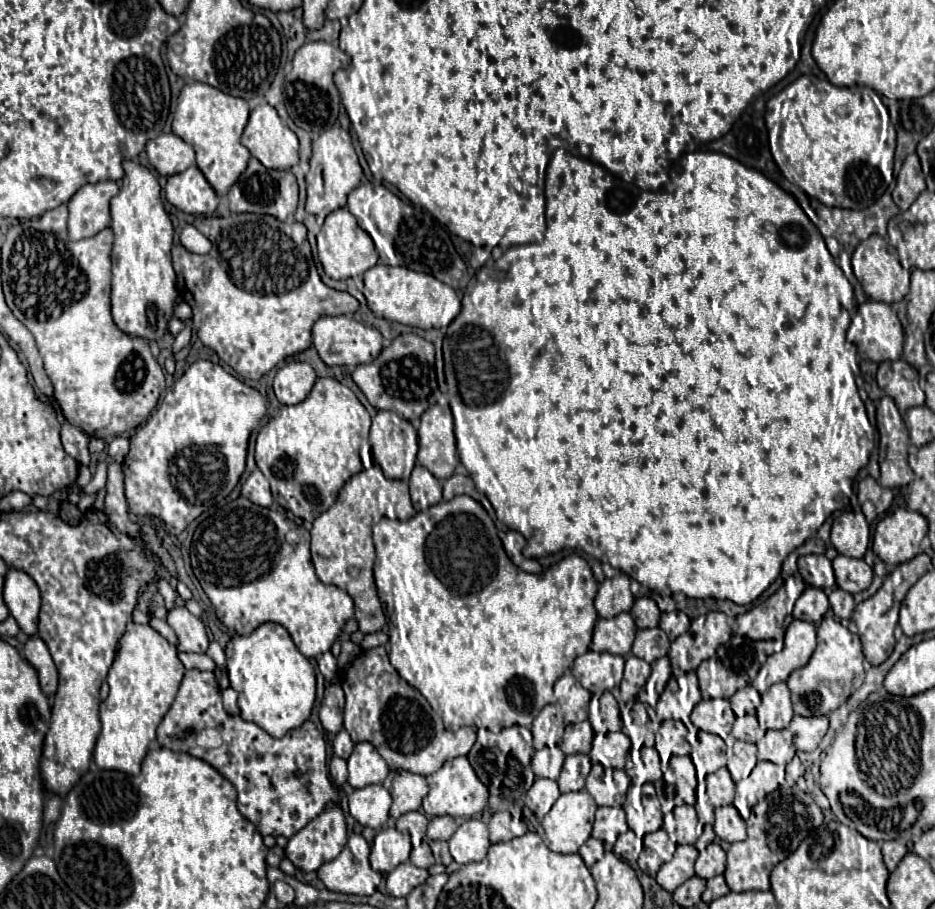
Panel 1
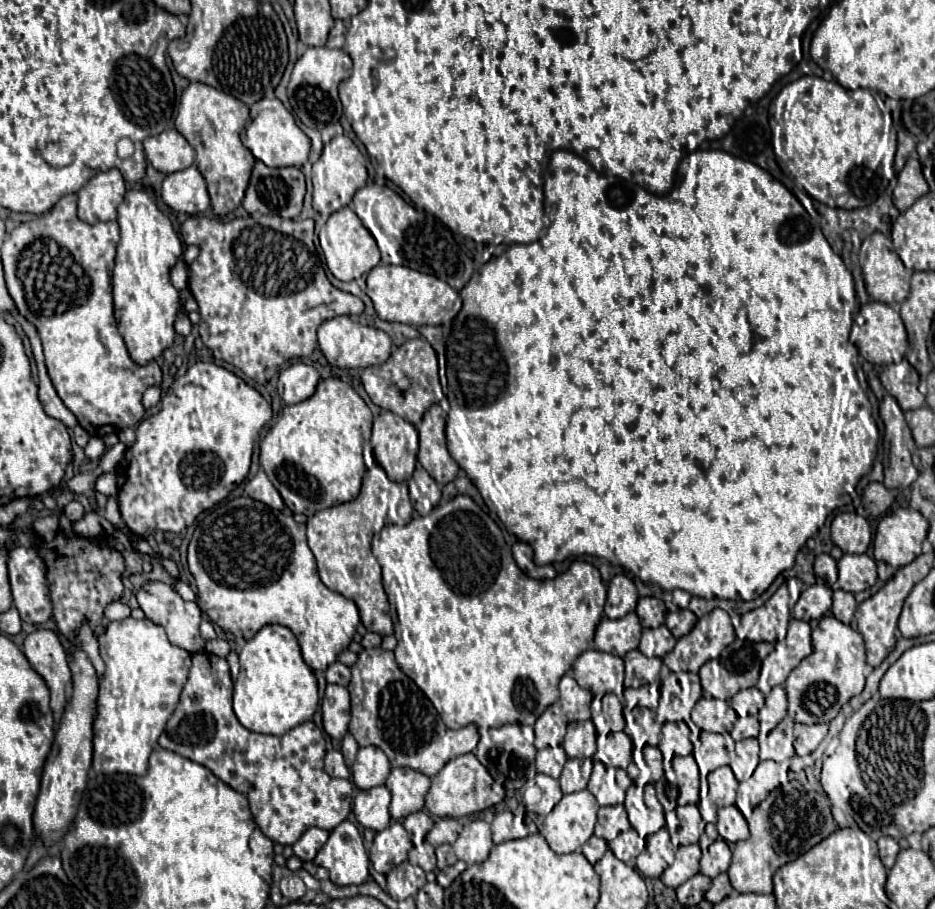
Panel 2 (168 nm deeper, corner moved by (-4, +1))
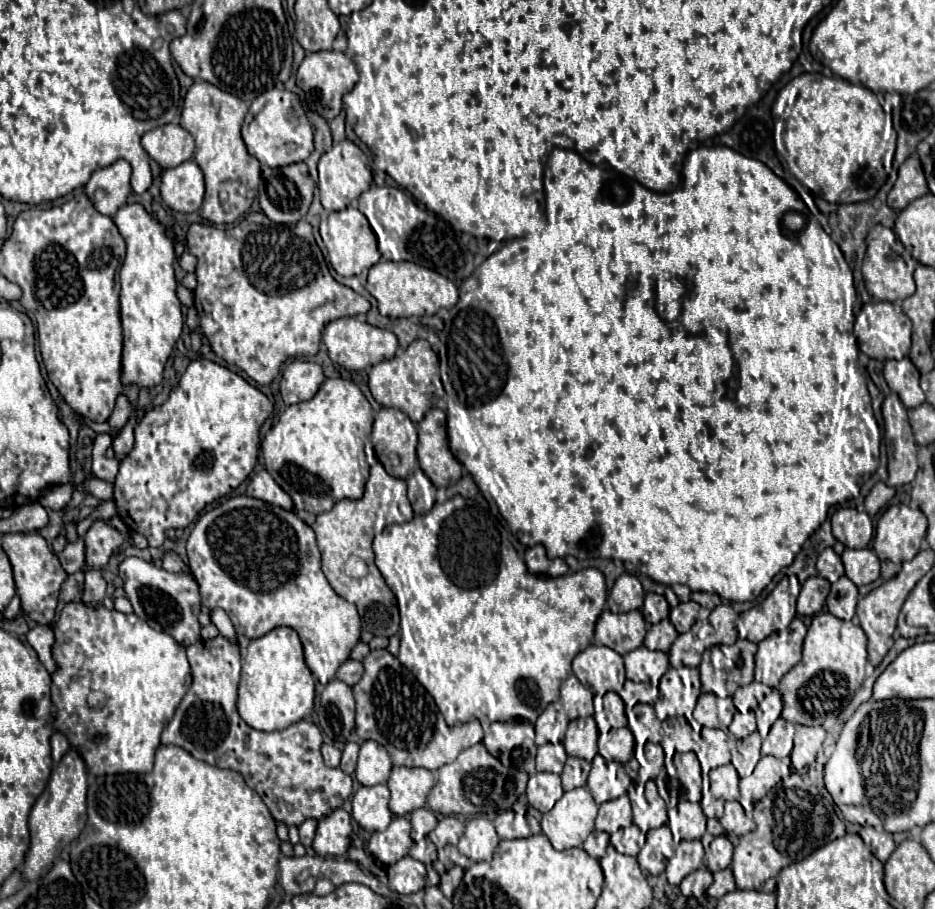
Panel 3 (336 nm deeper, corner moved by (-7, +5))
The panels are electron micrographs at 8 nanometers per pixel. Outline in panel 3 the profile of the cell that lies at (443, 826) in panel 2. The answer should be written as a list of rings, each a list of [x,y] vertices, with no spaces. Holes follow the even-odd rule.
[[[440,816],[438,826],[430,832],[430,840],[442,848],[446,844],[458,844],[460,834],[464,834],[464,822],[460,822],[456,816]]]

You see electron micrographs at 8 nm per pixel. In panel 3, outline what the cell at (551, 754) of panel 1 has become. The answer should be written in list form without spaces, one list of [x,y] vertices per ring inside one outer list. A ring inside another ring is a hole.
[[[552,742],[540,744],[538,746],[538,756],[536,756],[536,770],[538,772],[560,774],[562,768],[564,768],[566,758],[568,758],[568,754],[566,754],[562,742],[558,742],[558,744],[552,744]]]

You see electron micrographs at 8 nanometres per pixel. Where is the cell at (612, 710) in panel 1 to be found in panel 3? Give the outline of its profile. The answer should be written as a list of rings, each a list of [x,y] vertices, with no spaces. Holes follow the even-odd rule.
[[[606,692],[604,694],[604,712],[606,712],[612,728],[620,728],[620,726],[628,724],[626,714],[624,714],[624,702],[616,692]]]

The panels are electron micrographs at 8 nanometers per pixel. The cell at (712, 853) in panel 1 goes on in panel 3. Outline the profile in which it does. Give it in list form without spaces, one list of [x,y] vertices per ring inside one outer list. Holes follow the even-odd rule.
[[[718,836],[718,838],[712,840],[710,852],[708,852],[704,864],[706,864],[706,868],[710,872],[718,872],[722,868],[728,868],[730,862],[732,862],[733,852],[734,846],[732,842],[726,836]]]

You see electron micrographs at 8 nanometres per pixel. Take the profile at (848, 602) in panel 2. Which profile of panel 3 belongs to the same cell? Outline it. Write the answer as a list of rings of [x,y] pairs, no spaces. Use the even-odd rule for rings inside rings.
[[[842,576],[838,582],[832,584],[832,590],[826,598],[826,606],[830,614],[842,620],[852,620],[858,604],[858,588],[852,580]]]

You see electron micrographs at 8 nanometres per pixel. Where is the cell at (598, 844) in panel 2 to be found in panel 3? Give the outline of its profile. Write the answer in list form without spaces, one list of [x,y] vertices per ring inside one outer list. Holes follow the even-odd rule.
[[[592,832],[592,834],[584,840],[584,850],[586,850],[592,858],[600,860],[600,858],[606,854],[608,844],[610,844],[610,836],[608,836],[608,834],[604,834],[604,832]]]

